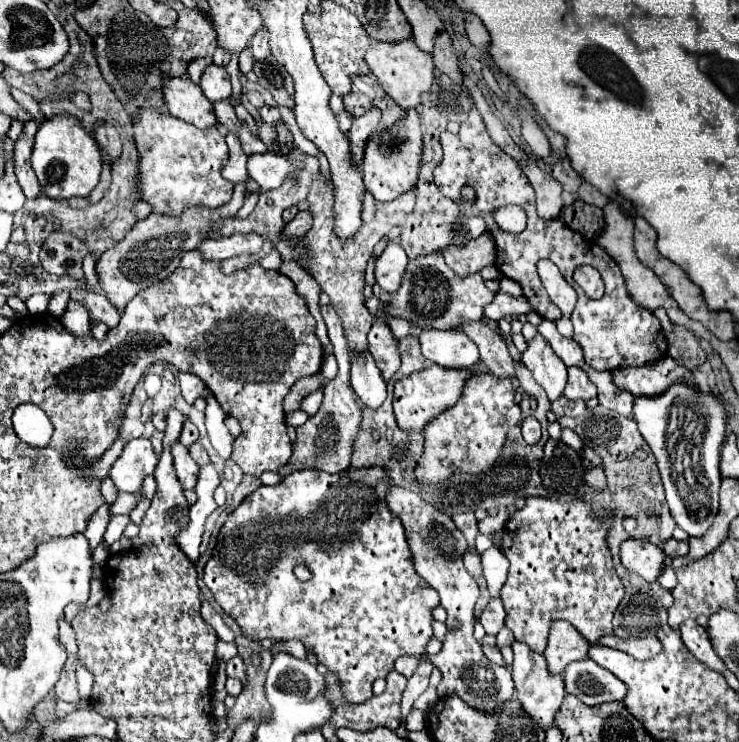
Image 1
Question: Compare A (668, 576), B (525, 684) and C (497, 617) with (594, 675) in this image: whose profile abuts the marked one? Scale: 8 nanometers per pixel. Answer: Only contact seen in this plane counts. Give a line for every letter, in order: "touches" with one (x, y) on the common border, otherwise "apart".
A: apart
B: touches (564, 685)
C: apart

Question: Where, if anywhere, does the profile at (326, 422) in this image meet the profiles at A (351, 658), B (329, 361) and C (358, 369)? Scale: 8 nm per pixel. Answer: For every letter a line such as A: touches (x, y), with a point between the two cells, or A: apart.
A: touches (318, 469)
B: touches (338, 368)
C: touches (350, 382)

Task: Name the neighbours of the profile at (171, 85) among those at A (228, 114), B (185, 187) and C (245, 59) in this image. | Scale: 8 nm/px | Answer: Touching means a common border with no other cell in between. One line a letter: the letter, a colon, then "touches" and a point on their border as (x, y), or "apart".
A: touches (214, 112)
B: touches (186, 121)
C: apart

